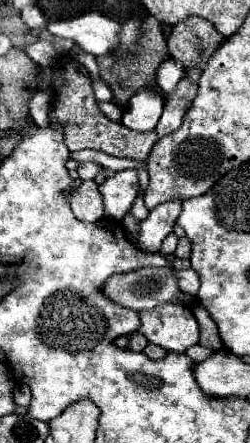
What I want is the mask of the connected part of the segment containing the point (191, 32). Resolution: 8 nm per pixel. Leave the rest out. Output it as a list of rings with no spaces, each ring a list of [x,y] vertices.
[[[193,16],[173,26],[167,42],[169,42],[171,58],[181,60],[185,68],[195,66],[203,70],[207,58],[223,42],[223,36],[215,30],[215,26],[209,20]]]

